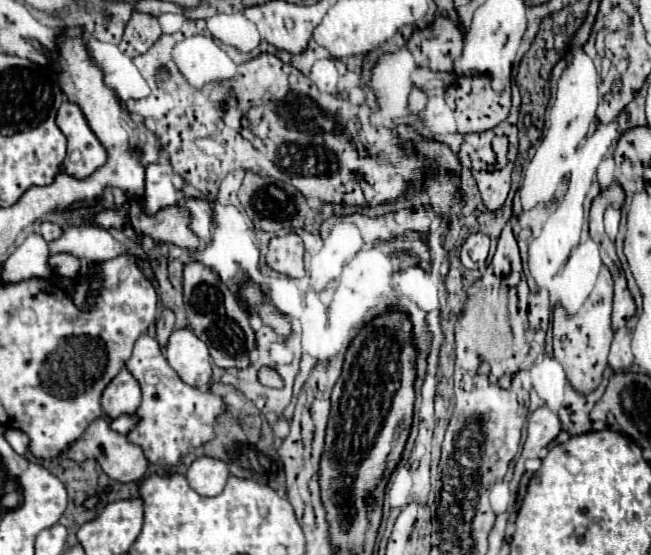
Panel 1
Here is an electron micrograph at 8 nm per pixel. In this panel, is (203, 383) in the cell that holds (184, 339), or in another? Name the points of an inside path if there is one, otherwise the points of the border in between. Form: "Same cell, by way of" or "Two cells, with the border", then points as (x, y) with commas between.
Same cell, by way of (205, 375)

